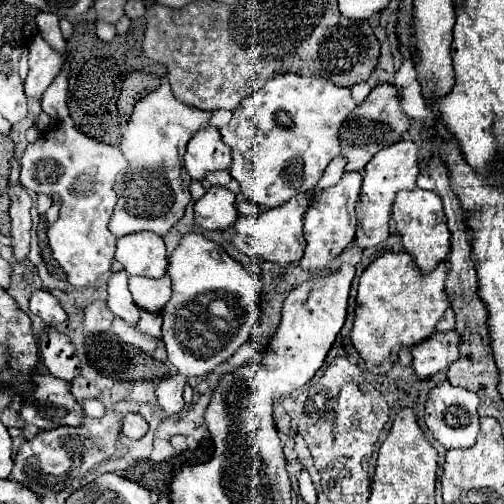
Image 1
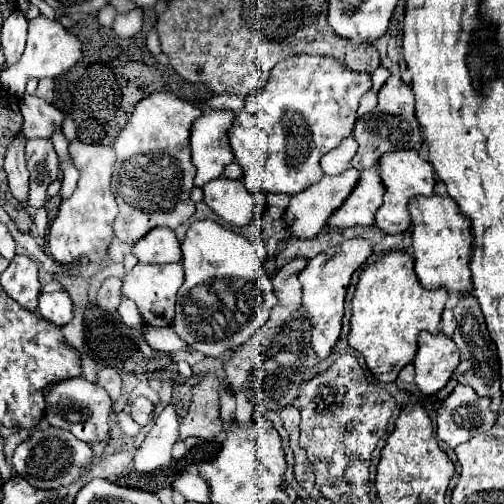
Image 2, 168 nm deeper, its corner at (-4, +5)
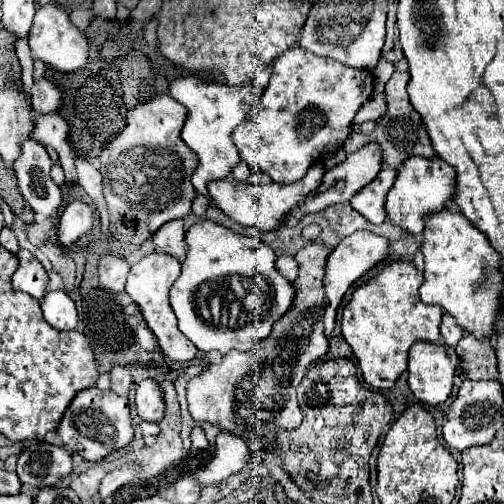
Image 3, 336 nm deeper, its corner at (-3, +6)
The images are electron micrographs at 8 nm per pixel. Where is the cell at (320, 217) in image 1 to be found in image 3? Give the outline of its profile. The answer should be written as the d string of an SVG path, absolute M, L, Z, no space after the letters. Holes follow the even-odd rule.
M381 170L373 182L351 198L351 206L373 224L381 224L387 218L385 196L395 182L395 174L395 170Z

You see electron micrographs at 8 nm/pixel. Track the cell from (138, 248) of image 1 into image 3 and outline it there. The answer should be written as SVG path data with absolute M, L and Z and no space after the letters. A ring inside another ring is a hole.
M171 220L163 224L155 234L153 234L153 244L157 252L171 254L177 260L185 258L185 230L183 230L183 220Z

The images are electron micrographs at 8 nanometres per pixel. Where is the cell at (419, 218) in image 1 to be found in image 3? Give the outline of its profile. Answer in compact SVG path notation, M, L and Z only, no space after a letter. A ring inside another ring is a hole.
M441 210L425 216L421 254L425 262L423 286L419 290L425 304L439 304L457 324L475 338L489 338L495 334L495 320L503 298L503 282L499 274L499 254L491 248L487 236L471 226L459 212Z

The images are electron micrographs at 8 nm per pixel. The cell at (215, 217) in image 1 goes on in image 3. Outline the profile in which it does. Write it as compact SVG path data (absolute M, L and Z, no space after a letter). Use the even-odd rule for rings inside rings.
M319 162L319 164L311 166L307 176L295 184L269 182L269 184L259 186L259 184L237 182L233 178L223 178L223 180L209 182L207 192L209 192L211 200L217 204L217 208L221 208L231 220L239 222L241 226L251 226L251 228L259 228L259 230L277 230L279 220L283 220L285 214L303 200L303 196L307 196L321 184L321 176L323 176L323 164Z

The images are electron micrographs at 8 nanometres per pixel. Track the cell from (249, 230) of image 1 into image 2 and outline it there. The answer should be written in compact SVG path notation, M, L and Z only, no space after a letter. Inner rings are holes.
M348 169L344 171L342 175L336 175L336 177L330 177L330 175L324 175L318 183L312 183L308 189L292 195L292 201L284 213L284 221L288 225L288 231L290 231L290 237L296 237L296 239L314 239L318 235L318 231L326 225L328 217L344 203L344 199L352 193L352 189L356 187L358 183L358 177L360 177L360 171L358 169Z

